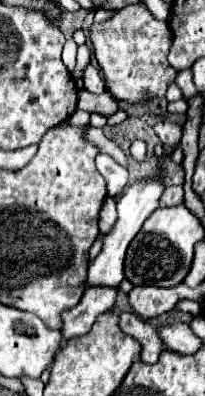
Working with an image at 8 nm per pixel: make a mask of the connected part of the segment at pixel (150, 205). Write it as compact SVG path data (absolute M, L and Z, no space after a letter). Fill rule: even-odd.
M162 173L156 177L146 177L136 183L132 183L126 193L118 199L118 221L114 229L104 237L104 247L100 255L90 263L88 267L88 285L106 285L106 287L118 287L118 283L124 279L124 255L130 245L130 241L136 237L144 221L160 207L160 197L164 193L164 177Z

